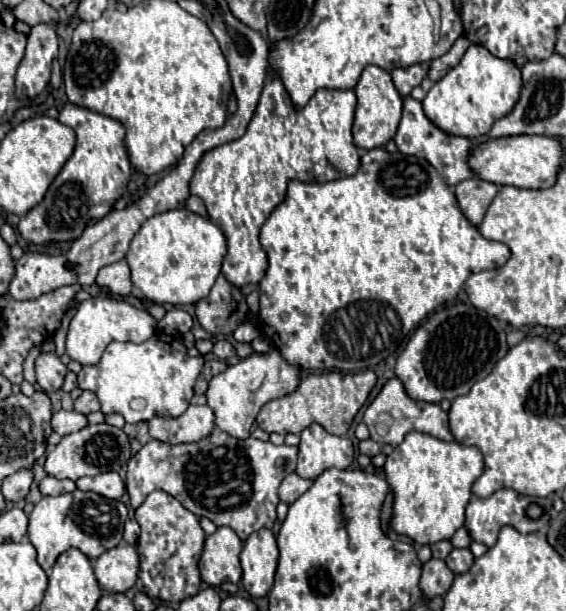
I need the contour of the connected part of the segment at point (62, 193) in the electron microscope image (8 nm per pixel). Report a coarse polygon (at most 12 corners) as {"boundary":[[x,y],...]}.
{"boundary":[[67,102],[71,158],[17,228],[79,238],[133,170],[119,120]]}

